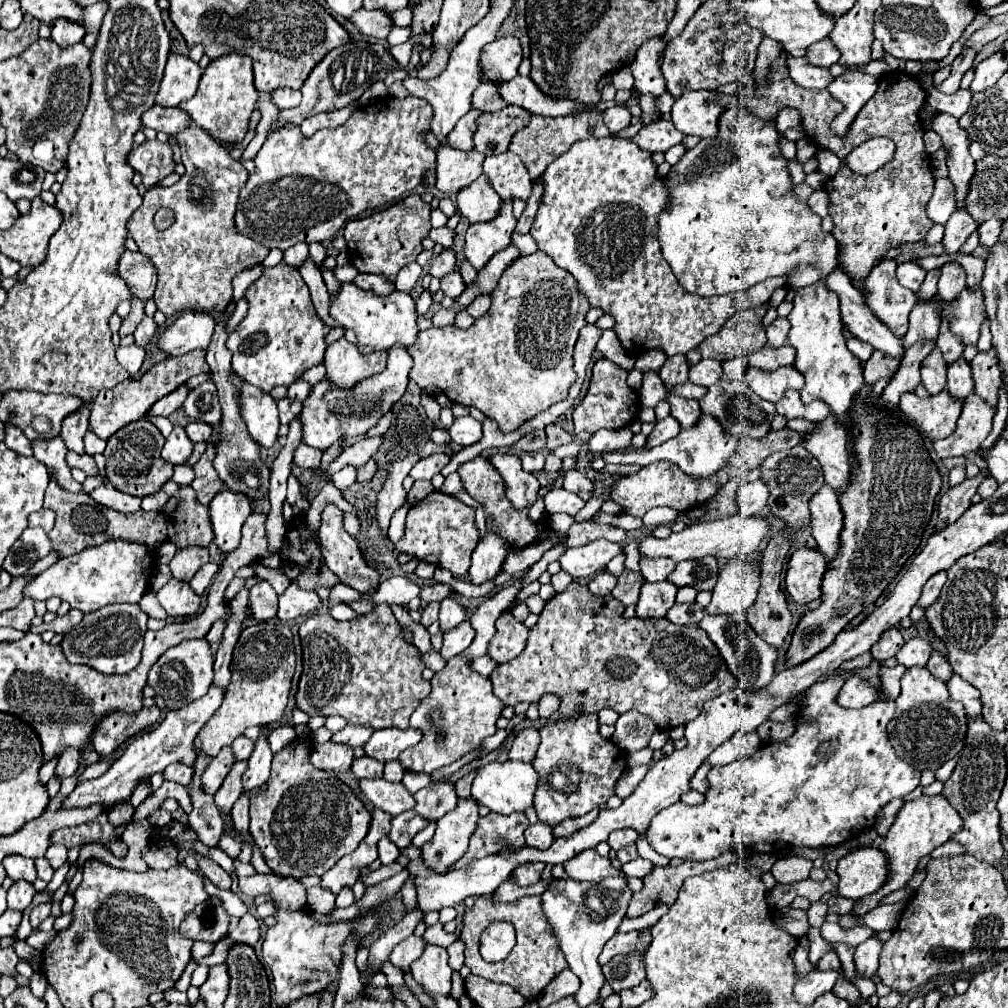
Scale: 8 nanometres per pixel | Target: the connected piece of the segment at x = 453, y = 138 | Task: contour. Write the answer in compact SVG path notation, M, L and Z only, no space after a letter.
M469 110L459 122L457 126L447 134L447 146L455 148L455 150L463 150L463 152L473 152L473 132L475 132L475 120L477 120L479 112Z

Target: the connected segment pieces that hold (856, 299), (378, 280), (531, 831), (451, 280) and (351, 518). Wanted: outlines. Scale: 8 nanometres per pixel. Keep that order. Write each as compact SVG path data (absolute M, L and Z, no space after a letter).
M837 266L833 272L829 272L829 276L825 276L825 284L827 288L831 288L831 292L839 296L843 324L853 336L871 344L875 350L885 352L891 358L903 358L905 350L901 346L901 340L893 336L883 322L875 320L873 312L865 306L861 292L851 284L843 268Z
M357 274L357 278L353 280L353 284L357 288L363 288L363 290L373 290L373 292L377 292L381 296L391 294L395 290L395 286L387 278L377 276L377 274Z
M537 822L537 824L531 824L527 830L525 830L525 840L527 840L527 846L529 848L549 848L553 844L553 832L547 824L543 822Z
M457 270L443 276L443 280L441 280L441 290L451 300L457 300L463 294L463 288L465 288L465 282L463 282L463 278L461 278L461 274Z
M345 512L345 530L347 530L353 538L357 538L357 534L361 532L361 522L359 522L359 518L357 518L355 514L351 514L351 512Z

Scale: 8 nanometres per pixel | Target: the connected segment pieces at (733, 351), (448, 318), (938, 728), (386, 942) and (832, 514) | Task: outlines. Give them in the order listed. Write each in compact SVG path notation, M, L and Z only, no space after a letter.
M767 306L735 312L735 316L731 316L715 336L709 336L699 348L687 354L689 362L697 364L697 356L701 360L715 358L723 362L735 356L757 352L765 344L765 330L761 326L761 318L765 316L765 312Z
M439 310L435 316L433 316L433 326L437 328L443 328L443 326L449 326L453 324L453 318L455 318L455 310Z
M907 668L901 678L901 694L895 700L895 718L887 726L889 740L901 760L911 766L937 768L959 754L967 736L967 714L961 704L953 702L947 686L927 668Z
M415 908L413 912L407 912L407 916L405 916L399 924L395 924L395 926L393 926L391 930L387 930L387 932L383 932L383 934L371 944L371 948L369 948L369 964L367 964L365 970L361 970L361 984L363 984L363 986L367 986L367 982L369 982L375 974L381 972L381 966L383 966L385 962L389 962L389 954L393 952L393 948L395 948L401 940L405 940L407 936L413 934L413 930L415 930L415 926L419 924L421 918L423 918L423 912L421 912L419 908Z
M825 484L811 498L809 510L811 510L813 538L819 550L823 552L827 562L835 560L835 554L839 552L839 536L843 530L843 510L837 494Z

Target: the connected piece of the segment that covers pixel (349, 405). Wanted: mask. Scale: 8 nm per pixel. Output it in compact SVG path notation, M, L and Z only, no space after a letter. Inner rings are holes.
M391 350L387 368L367 380L361 380L355 384L355 388L335 388L327 378L323 378L319 384L315 384L309 392L309 396L303 402L301 410L301 422L303 422L303 444L327 450L339 440L353 440L357 436L363 436L369 428L377 426L383 414L391 410L391 406L405 394L409 384L409 372L413 368L413 360L409 352L405 350Z

